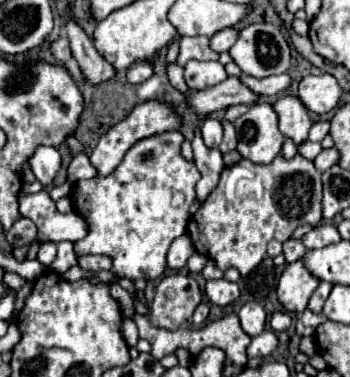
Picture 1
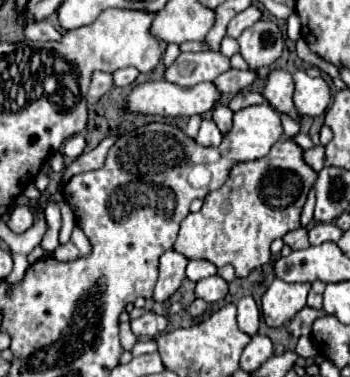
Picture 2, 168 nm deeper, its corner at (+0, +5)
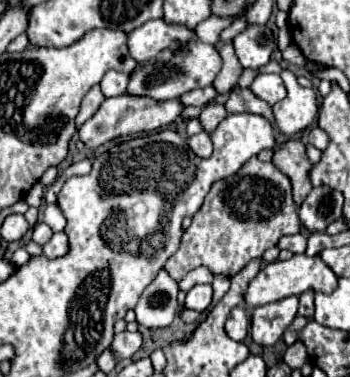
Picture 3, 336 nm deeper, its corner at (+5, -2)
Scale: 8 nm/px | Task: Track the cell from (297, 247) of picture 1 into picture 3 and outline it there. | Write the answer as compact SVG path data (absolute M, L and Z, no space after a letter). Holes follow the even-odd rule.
M300 233L294 235L294 237L282 237L278 241L278 247L280 249L288 249L292 253L304 253L306 251L306 237L302 237Z

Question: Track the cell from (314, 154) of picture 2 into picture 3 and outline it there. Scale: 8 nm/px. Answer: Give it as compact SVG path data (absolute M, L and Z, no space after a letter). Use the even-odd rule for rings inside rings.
M298 139L282 143L278 149L274 149L272 163L290 179L294 201L296 205L302 205L306 195L312 191L310 183L312 163L306 155L306 145Z

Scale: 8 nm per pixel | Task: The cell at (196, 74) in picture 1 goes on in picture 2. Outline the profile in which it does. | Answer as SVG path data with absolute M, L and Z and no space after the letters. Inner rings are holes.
M183 52L165 70L165 78L179 86L195 86L199 82L215 80L229 68L229 58L225 58L221 52Z

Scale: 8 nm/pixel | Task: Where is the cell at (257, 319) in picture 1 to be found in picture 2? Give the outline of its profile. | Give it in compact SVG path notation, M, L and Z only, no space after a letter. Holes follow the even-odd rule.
M253 296L241 298L237 302L237 324L239 324L239 330L249 334L249 336L255 336L257 328L259 328L259 322L261 322L261 312L259 312L259 306L253 300Z

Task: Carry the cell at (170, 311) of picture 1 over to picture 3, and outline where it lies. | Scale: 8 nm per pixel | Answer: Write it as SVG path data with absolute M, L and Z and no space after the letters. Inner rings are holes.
M122 331L122 333L116 333L114 335L114 341L110 345L110 351L112 351L114 359L120 361L120 359L132 357L140 347L142 347L142 335L138 331L136 333Z

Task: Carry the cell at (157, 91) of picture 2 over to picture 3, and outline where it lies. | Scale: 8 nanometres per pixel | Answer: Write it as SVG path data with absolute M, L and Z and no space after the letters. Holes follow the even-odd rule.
M120 95L120 97L112 97L106 99L100 109L96 111L96 115L92 115L82 127L78 127L78 137L80 141L90 147L96 149L106 141L112 141L114 137L126 137L126 135L148 135L160 127L170 125L182 111L182 103L178 99L170 99L170 101L152 101L148 97L130 97L130 95Z

